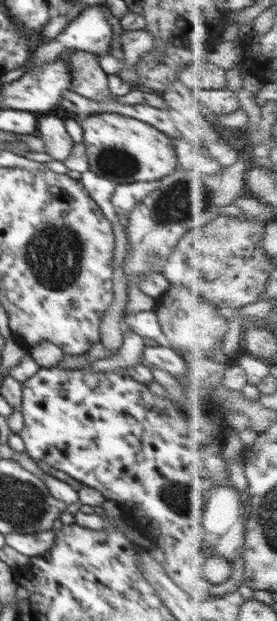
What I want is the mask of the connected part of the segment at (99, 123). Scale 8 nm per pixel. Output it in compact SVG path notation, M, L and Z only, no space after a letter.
M112 112L93 113L88 117L76 118L76 120L83 128L84 138L82 142L85 143L87 149L89 170L100 177L106 177L106 179L114 182L114 185L138 181L156 183L156 181L162 180L162 177L174 173L177 165L179 165L171 137L143 121Z

